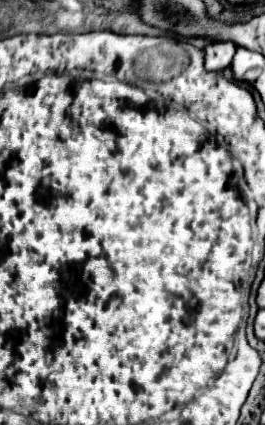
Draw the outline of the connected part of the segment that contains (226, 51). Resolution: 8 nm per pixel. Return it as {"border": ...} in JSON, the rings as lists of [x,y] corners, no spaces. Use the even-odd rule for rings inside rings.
{"border":[[[216,42],[216,44],[206,44],[204,48],[204,68],[208,72],[222,72],[230,66],[234,58],[236,46],[232,42]]]}

